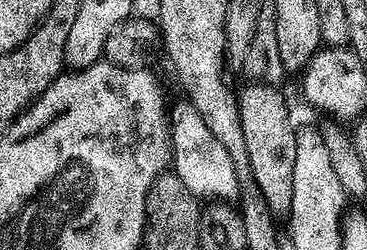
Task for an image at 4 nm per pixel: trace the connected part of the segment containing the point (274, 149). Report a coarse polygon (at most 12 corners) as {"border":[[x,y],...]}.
{"border":[[248,81],[236,104],[265,208],[292,210],[297,128],[284,95]]}

